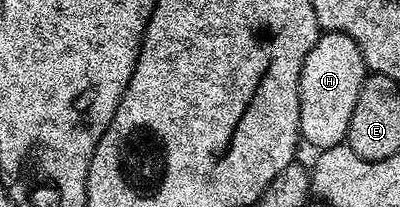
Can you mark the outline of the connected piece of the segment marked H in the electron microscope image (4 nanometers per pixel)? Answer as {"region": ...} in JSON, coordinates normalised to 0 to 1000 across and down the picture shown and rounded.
{"region":[[[855,155],[795,169],[788,222],[763,271],[753,324],[748,435],[750,671],[790,725],[865,691],[878,609],[878,531],[918,362],[913,290],[888,198]]]}

